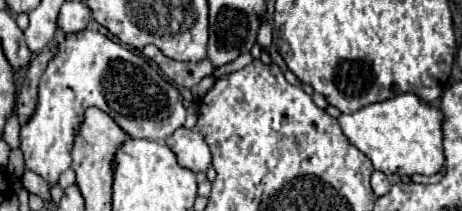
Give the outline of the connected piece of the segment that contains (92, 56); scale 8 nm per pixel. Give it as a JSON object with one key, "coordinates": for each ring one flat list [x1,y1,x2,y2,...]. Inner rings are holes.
{"coordinates":[[91,29,65,35,65,39,57,45,57,55,49,61,45,73,41,75,37,91,37,107,29,121,21,125,21,151,25,155,25,167,33,173,39,173,49,185,57,183,59,175,71,165,71,147,83,121,83,109,87,107,99,107,101,111,105,111,127,135,151,141,167,139,177,127,185,123,185,107,181,105,183,97,171,83,167,83,159,75,159,71,153,69,147,59,129,51,125,45,111,41,107,35]]}

